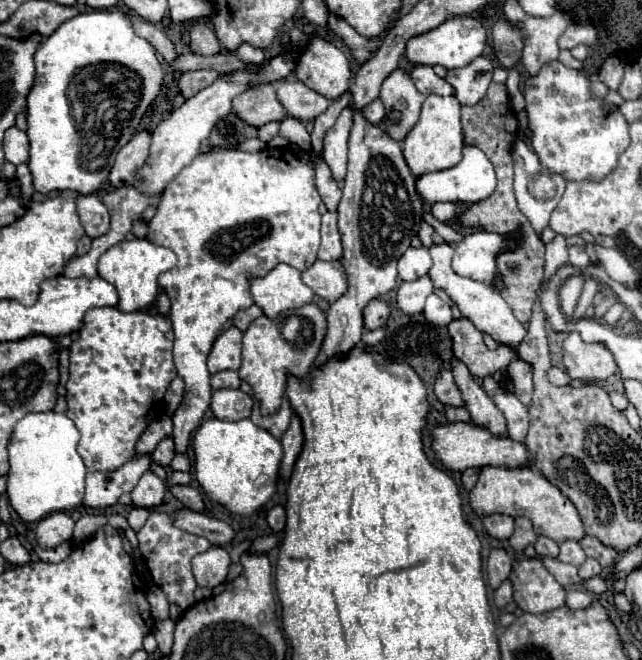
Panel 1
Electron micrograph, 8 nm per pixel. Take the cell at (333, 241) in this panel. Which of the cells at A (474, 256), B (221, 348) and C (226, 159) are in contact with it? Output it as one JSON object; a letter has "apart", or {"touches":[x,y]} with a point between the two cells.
{"A":"apart","B":"apart","C":{"touches":[320,236]}}

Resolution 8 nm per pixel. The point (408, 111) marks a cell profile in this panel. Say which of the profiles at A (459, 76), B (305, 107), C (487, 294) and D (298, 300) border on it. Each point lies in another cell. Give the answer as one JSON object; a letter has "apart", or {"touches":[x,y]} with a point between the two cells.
{"A":"apart","B":"apart","C":"apart","D":"apart"}

